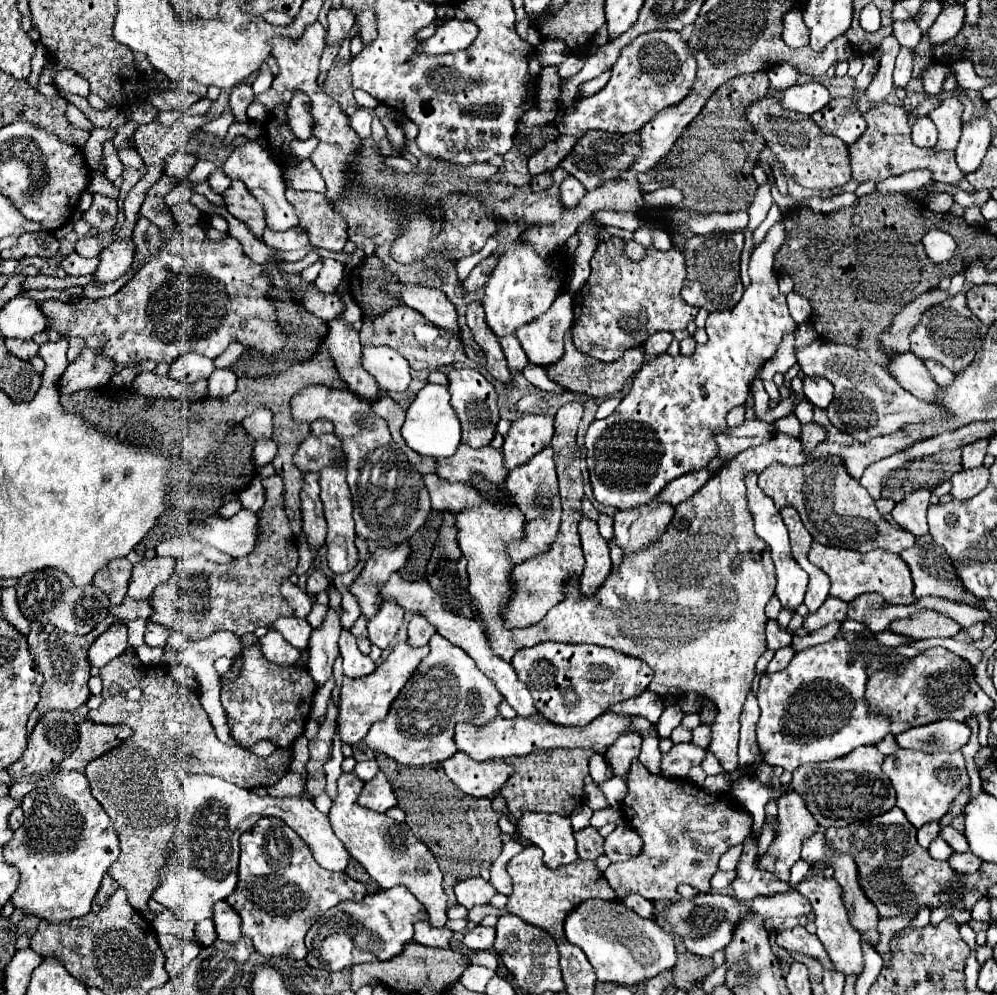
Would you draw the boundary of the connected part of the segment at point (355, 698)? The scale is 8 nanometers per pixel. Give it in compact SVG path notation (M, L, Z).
M407 640L399 642L391 654L387 656L387 660L369 676L365 678L347 678L343 676L341 680L341 702L339 702L339 718L337 718L337 728L341 734L341 740L347 744L357 744L359 740L365 738L365 734L369 732L369 728L377 722L383 720L389 712L391 702L397 698L397 694L401 692L401 688L407 684L407 680L413 676L413 672L417 672L417 664L421 664L421 660L429 654L429 646L421 646L421 648L413 648Z

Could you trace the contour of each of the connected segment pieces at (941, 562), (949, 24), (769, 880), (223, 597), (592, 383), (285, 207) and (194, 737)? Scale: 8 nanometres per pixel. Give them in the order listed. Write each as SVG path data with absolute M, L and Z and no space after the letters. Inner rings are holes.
M929 534L919 536L915 540L915 546L903 550L899 556L911 568L913 584L915 584L915 596L917 598L923 598L923 596L943 596L943 598L953 598L955 602L963 602L963 604L969 604L973 608L979 608L977 604L981 600L977 596L973 596L971 592L965 592L965 588L961 588L961 582L957 580L957 574L953 572L953 560L949 560L949 554L943 548L933 546L933 540L931 540Z
M955 2L955 4L941 4L941 14L937 16L935 24L929 30L929 36L923 36L923 40L919 42L919 46L915 48L915 70L913 76L921 78L921 74L925 72L923 68L923 56L929 48L929 42L947 42L951 38L955 38L959 34L959 30L963 28L963 18L965 18L965 6L963 2Z
M751 830L747 840L743 842L743 854L737 864L737 876L731 884L735 890L735 898L739 900L751 900L759 894L767 896L767 894L783 892L789 888L789 882L779 882L769 872L757 870L755 866L757 850L759 850L759 840L755 838L755 832Z
M273 474L263 480L265 486L265 504L257 512L259 516L259 534L255 550L249 556L235 558L229 564L215 564L203 556L191 556L175 560L173 576L159 584L151 596L153 616L149 620L181 632L193 640L199 640L215 630L231 630L241 636L253 632L257 626L271 626L281 616L291 616L293 610L279 592L283 576L293 574L299 554L291 534L289 520L283 510L283 480ZM189 612L201 612L201 620L187 624L185 616Z
M569 328L569 332L565 332L565 354L561 356L561 360L557 360L557 364L549 364L549 368L545 368L545 372L553 382L563 386L565 390L583 392L593 398L603 398L603 396L611 396L611 394L619 392L625 386L625 382L637 372L637 368L641 368L643 358L645 358L645 350L643 350L643 346L637 346L637 348L629 348L629 352L625 352L625 356L621 356L621 360L615 360L613 364L605 364L601 360L591 360L583 352L577 352L575 344L571 342L571 328Z
M245 140L237 148L233 148L221 168L231 180L241 180L249 188L249 192L265 206L265 222L271 230L289 230L299 224L293 206L285 198L285 180L281 168L277 168L277 164L257 140Z
M123 654L123 656L115 658L111 664L103 666L99 676L101 676L101 680L103 680L103 704L101 704L101 708L99 708L99 710L89 710L87 718L89 718L89 722L127 724L127 726L133 730L133 734L135 734L135 752L129 752L129 754L135 754L135 760L127 760L127 766L111 766L111 772L99 772L99 780L89 780L89 782L91 782L91 792L93 792L93 796L99 800L99 804L103 806L103 810L109 814L109 818L111 818L111 820L113 820L113 824L115 824L115 832L119 834L121 856L119 856L119 860L117 860L117 862L109 868L109 876L113 876L113 880L117 880L117 882L119 882L119 886L127 892L127 900L129 900L129 904L131 904L137 912L143 912L143 910L147 908L147 900L151 898L153 888L157 886L157 870L159 870L161 866L165 866L165 860L167 860L167 844L169 844L169 840L173 838L173 834L177 832L177 814L175 814L175 804L173 804L173 802L169 802L169 796L171 796L171 788L173 788L175 778L187 772L187 774L211 774L211 776L219 776L219 778L223 778L223 780L227 780L227 782L233 782L233 784L237 784L237 786L241 786L241 788L247 788L247 790L253 790L253 788L259 788L259 786L273 786L273 784L277 784L277 782L279 782L279 780L287 774L287 770L289 770L289 766L291 766L291 762L293 762L293 752L285 752L283 748L277 748L277 750L275 750L269 758L261 758L261 756L253 754L253 752L251 752L251 750L247 750L247 748L223 744L223 742L215 736L215 730L213 730L213 726L211 726L211 722L209 722L209 716L205 714L205 710L203 710L203 706L201 706L197 693L189 690L187 686L177 684L177 682L173 680L173 676L169 676L169 674L167 674L163 668L159 668L159 666L155 666L155 668L147 668L147 666L133 668L133 666L129 666L129 662L127 662L127 654ZM111 684L117 684L121 690L129 690L129 688L137 686L137 688L141 688L141 690L143 690L143 696L141 696L141 700L137 700L137 702L129 702L129 700L125 700L125 698L123 698L123 692L121 692L121 694L111 694L111 690L109 690L109 688L111 688Z

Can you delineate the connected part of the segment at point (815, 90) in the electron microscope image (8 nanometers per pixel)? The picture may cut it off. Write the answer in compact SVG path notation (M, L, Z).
M819 82L795 84L795 86L787 88L779 98L779 102L785 110L795 110L795 112L801 112L807 116L821 110L829 100L831 100L829 90Z

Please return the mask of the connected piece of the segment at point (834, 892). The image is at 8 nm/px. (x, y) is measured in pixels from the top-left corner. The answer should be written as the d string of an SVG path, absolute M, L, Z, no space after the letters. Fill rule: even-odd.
M815 874L815 878L807 878L801 880L795 890L799 894L803 894L811 906L813 906L813 914L815 914L815 926L817 926L817 938L823 942L835 970L843 972L843 974L861 974L863 970L863 956L861 956L861 944L859 944L859 932L851 926L849 920L849 912L845 908L843 902L843 890L837 884L835 878L825 878L823 874Z

